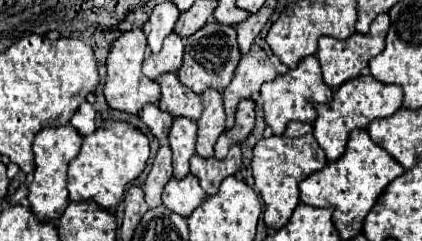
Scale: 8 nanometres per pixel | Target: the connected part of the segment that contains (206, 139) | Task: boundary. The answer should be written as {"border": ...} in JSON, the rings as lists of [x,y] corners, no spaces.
{"border":[[[206,89],[200,97],[202,97],[204,113],[202,113],[200,121],[196,121],[196,125],[198,125],[196,153],[202,157],[212,157],[214,143],[226,125],[226,113],[222,107],[222,93],[220,91]]]}

